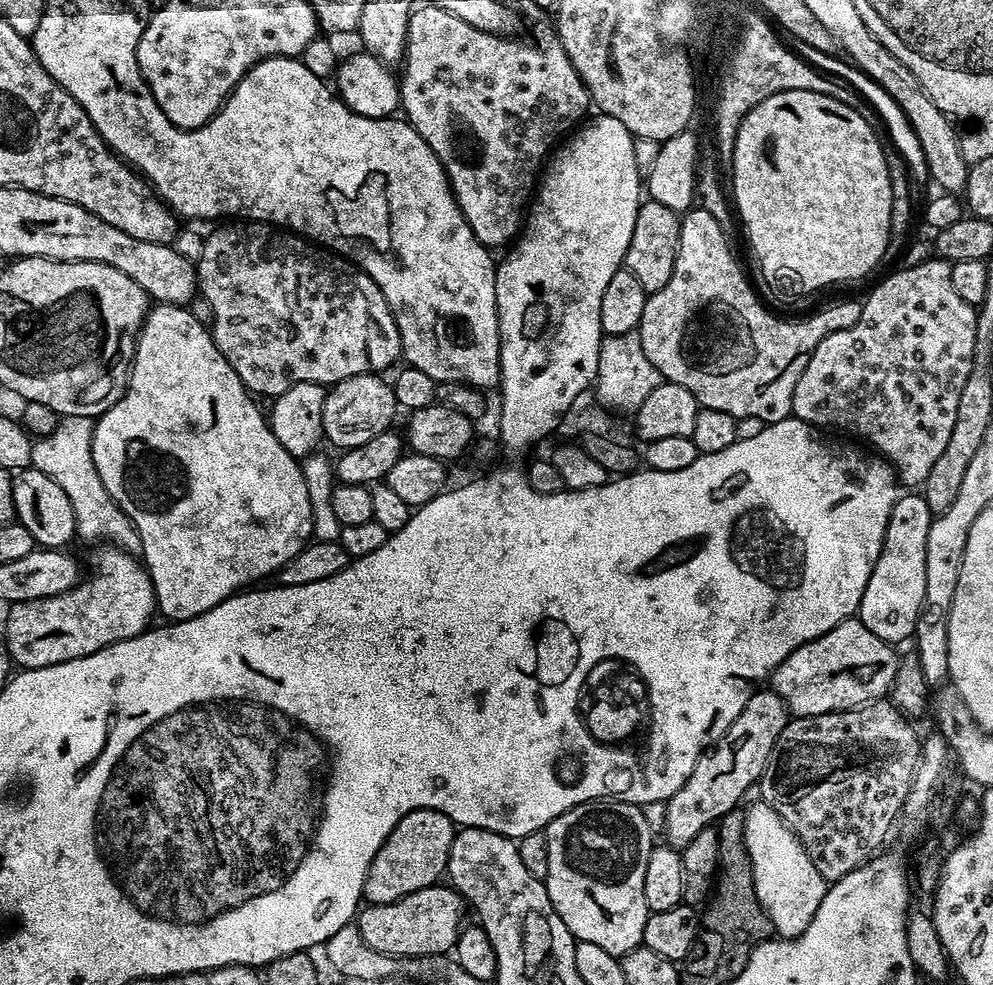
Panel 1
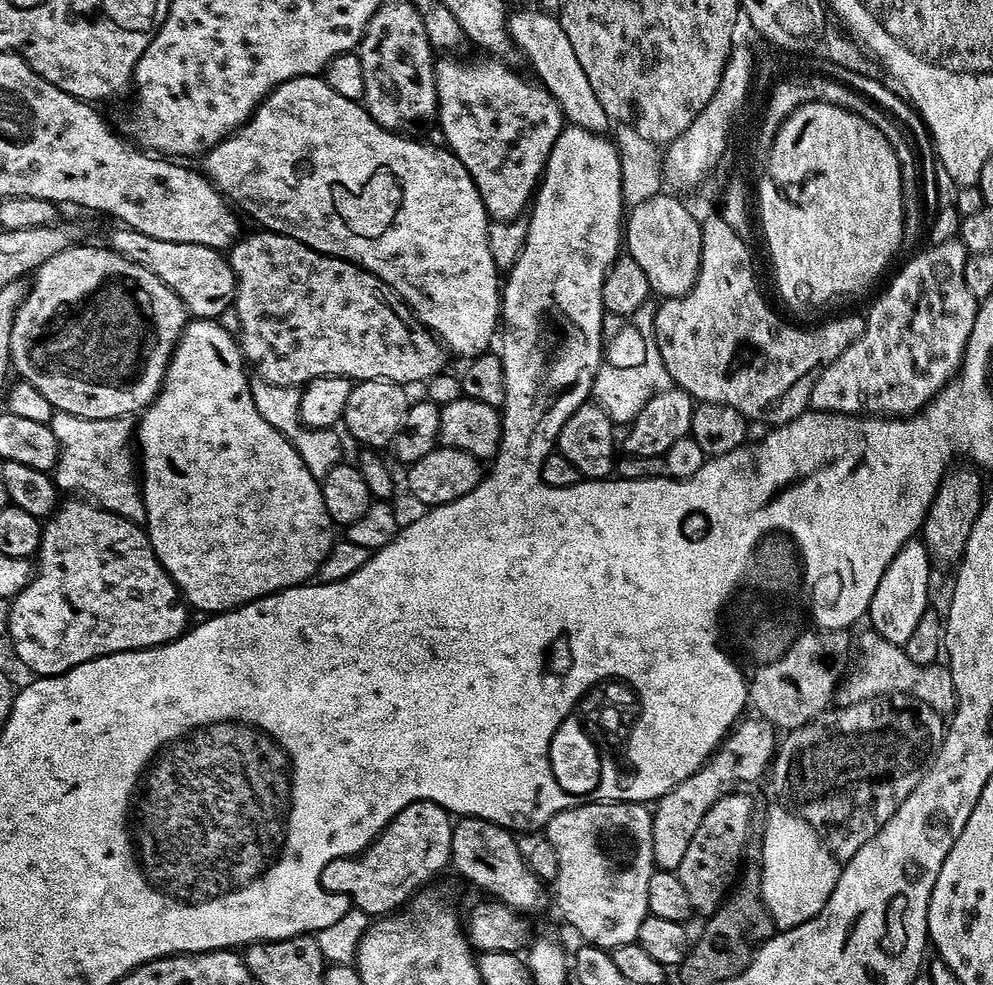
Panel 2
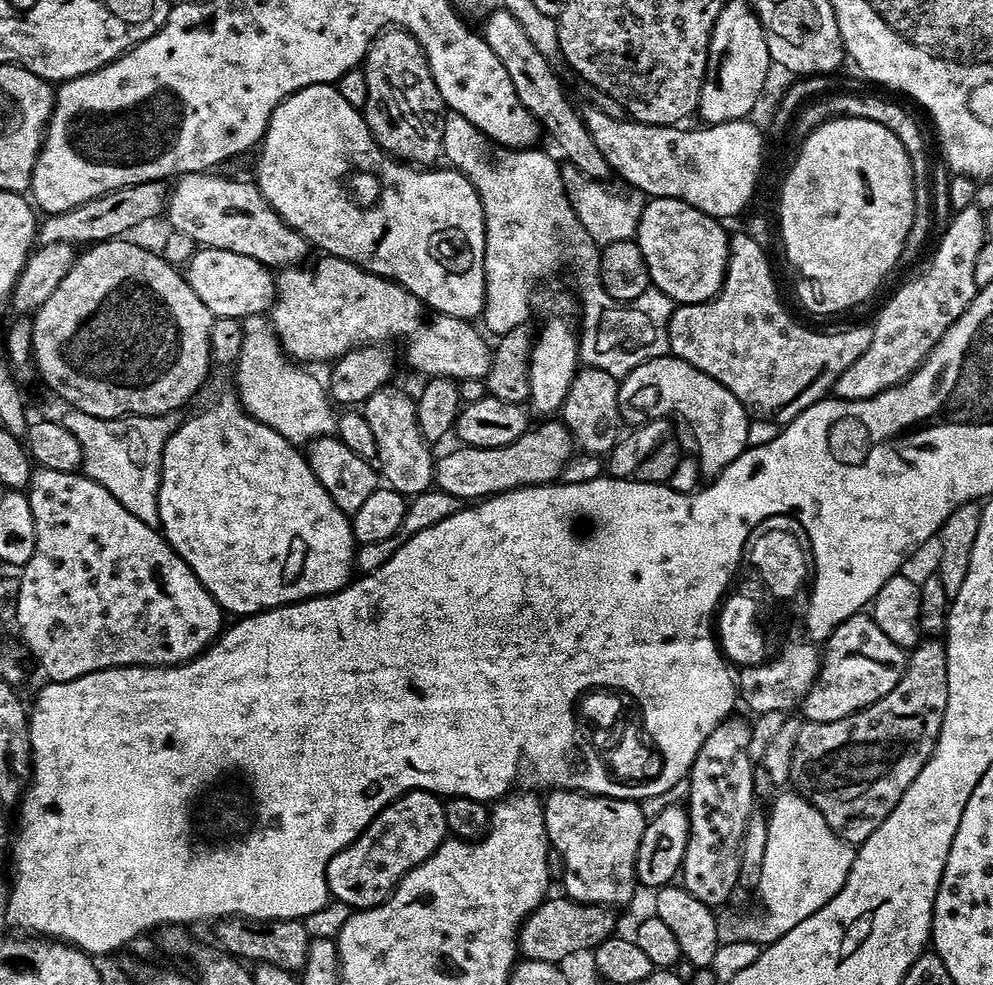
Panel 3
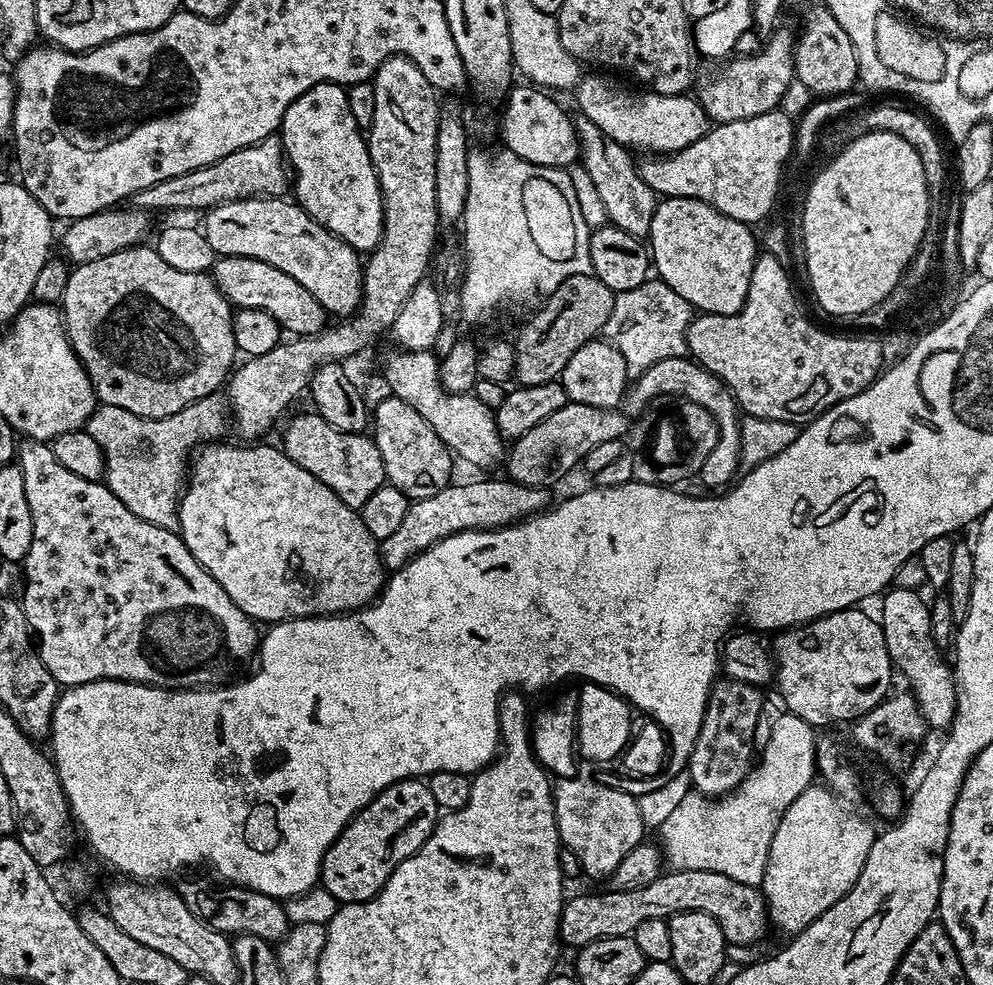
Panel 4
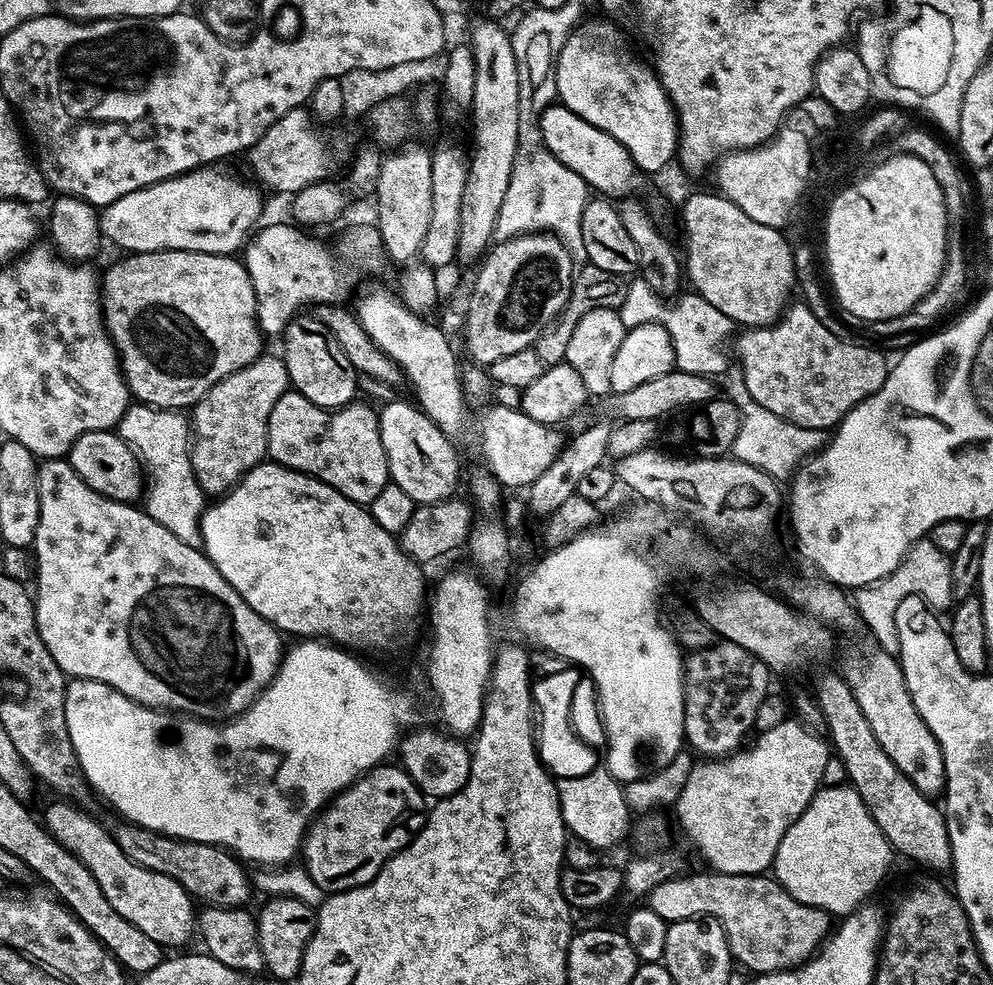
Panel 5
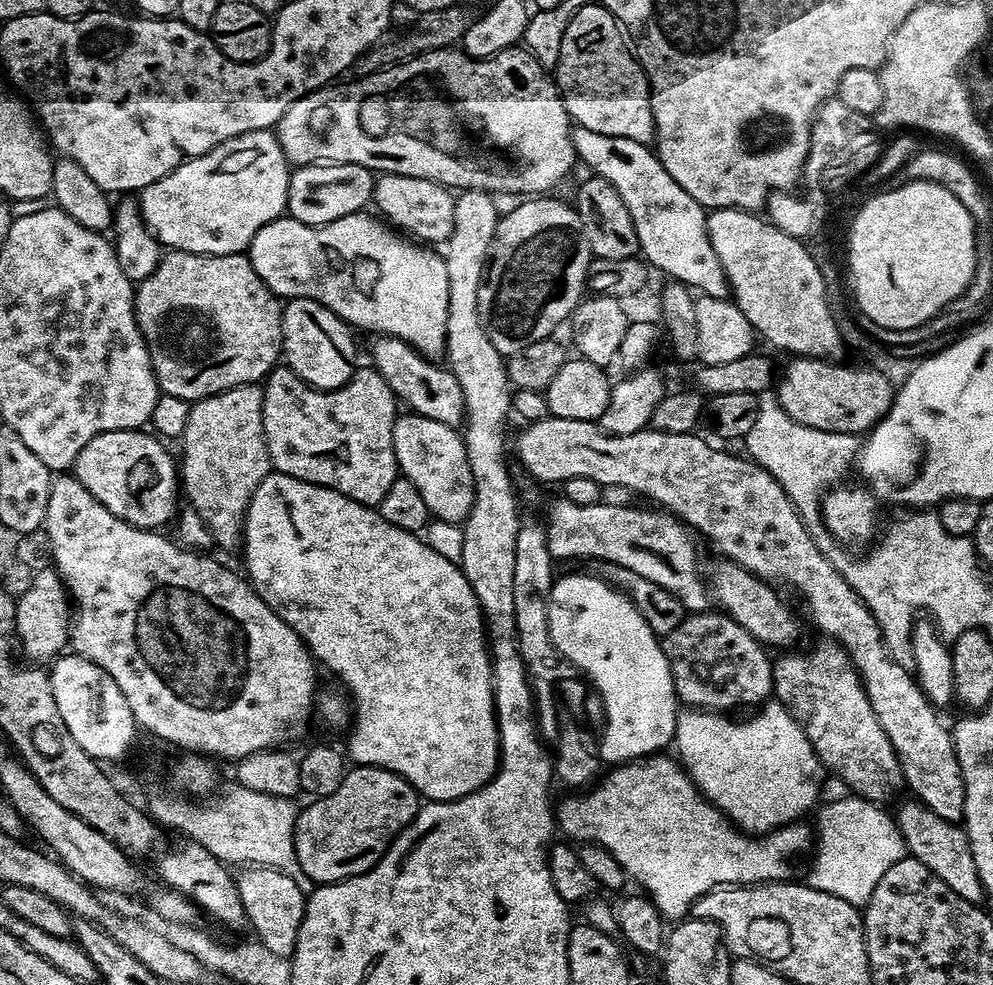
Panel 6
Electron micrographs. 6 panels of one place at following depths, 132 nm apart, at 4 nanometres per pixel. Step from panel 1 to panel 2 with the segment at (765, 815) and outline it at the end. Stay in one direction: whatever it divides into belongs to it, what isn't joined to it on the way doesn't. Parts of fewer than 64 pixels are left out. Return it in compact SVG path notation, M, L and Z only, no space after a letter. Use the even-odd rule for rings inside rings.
M775 806L762 820L764 841L760 859L760 877L764 905L777 929L797 928L802 922L814 918L826 906L830 894L840 877L841 865L826 850L812 825L784 806Z

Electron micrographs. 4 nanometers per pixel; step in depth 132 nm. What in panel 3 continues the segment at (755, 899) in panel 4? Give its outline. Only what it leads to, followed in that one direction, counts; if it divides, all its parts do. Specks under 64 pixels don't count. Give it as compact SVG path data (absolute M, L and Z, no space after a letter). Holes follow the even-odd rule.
M563 894L554 896L539 904L520 926L518 952L523 959L560 964L575 952L591 953L617 931L616 916L612 913L615 911L611 907L603 904L580 904Z

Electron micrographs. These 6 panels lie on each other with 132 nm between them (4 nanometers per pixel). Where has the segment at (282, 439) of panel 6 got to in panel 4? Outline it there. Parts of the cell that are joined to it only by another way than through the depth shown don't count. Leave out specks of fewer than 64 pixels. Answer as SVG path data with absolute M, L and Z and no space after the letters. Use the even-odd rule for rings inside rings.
M314 410L307 411L285 426L282 451L288 455L290 462L302 466L302 470L314 474L314 478L330 486L330 490L334 490L346 506L358 510L366 498L370 498L370 494L386 482L382 454L378 454L375 439L364 432L334 430L334 426L330 426L330 422L323 420Z

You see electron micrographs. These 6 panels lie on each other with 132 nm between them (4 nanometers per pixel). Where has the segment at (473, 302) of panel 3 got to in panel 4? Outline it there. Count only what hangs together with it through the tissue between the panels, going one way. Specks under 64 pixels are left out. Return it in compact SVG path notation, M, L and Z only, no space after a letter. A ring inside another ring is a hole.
M315 84L302 94L286 110L278 135L284 145L284 154L294 177L295 203L326 226L328 232L345 240L361 254L371 253L380 245L384 234L384 199L380 196L380 183L368 153L368 141L350 112L348 93L339 84Z

